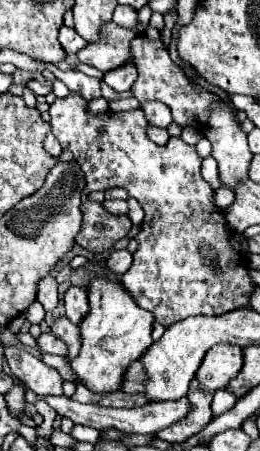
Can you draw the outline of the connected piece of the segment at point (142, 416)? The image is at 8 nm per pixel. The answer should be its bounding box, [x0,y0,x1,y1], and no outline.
[47,396,189,434]

